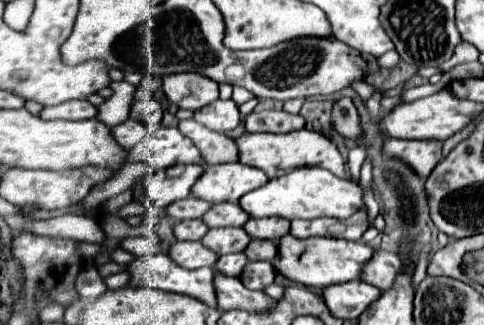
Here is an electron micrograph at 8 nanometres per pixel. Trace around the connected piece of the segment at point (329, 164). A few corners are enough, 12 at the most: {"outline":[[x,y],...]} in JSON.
{"outline":[[307,128],[243,134],[241,164],[269,178],[319,166],[339,178],[337,146]]}

